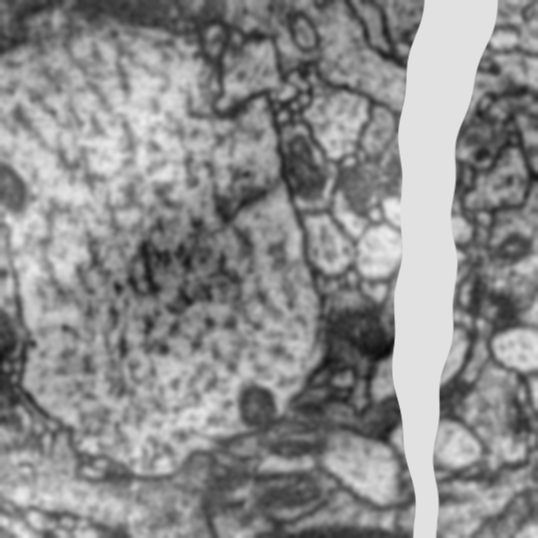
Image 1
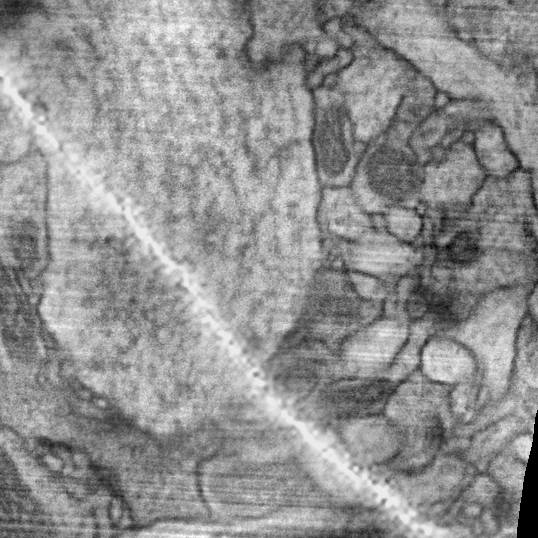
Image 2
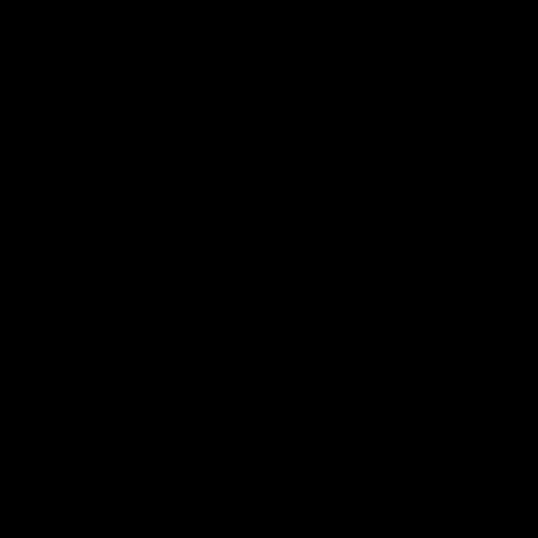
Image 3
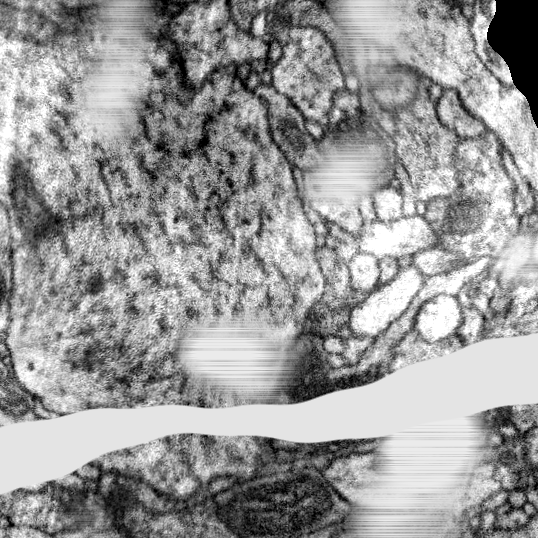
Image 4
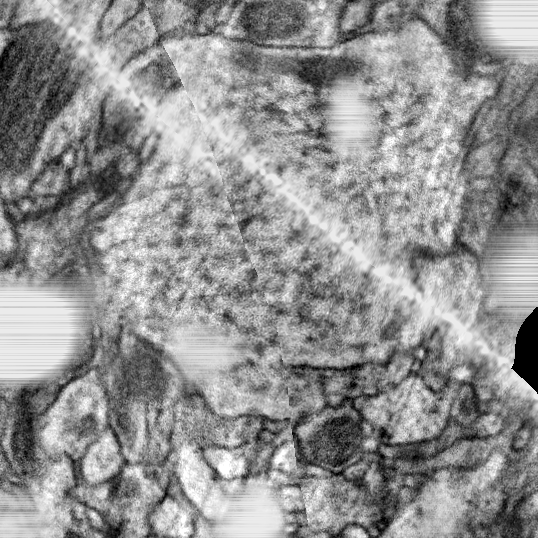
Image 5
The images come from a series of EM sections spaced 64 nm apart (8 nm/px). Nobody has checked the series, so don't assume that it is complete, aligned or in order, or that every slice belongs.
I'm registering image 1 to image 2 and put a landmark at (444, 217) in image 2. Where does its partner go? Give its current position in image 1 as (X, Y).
(496, 221)

